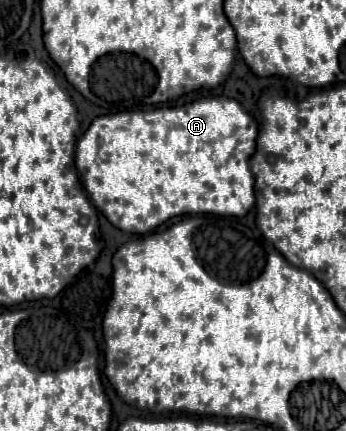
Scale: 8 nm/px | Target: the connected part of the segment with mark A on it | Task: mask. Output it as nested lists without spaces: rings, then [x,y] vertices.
[[[207,97],[183,107],[127,111],[97,117],[75,151],[75,165],[93,205],[125,233],[145,235],[179,215],[247,215],[255,205],[255,179],[249,167],[257,151],[259,127],[251,115],[227,97]]]

